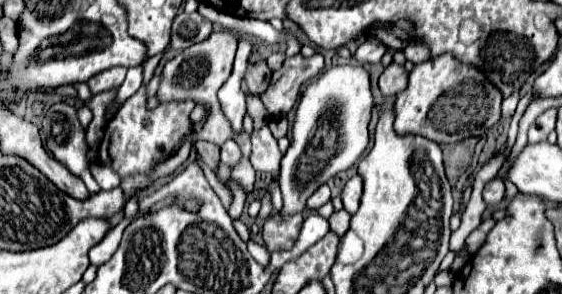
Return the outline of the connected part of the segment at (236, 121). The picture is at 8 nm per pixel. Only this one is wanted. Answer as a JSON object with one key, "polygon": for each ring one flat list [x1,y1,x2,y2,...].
{"polygon":[[239,40,239,50,235,56,235,66,229,76,229,80,221,86,219,90,219,102,221,108,231,122,231,128,235,132,243,130,243,118,245,118,245,92,241,88,243,76,247,68,255,66,256,63,250,63,247,58,251,54,251,42,249,40]]}

